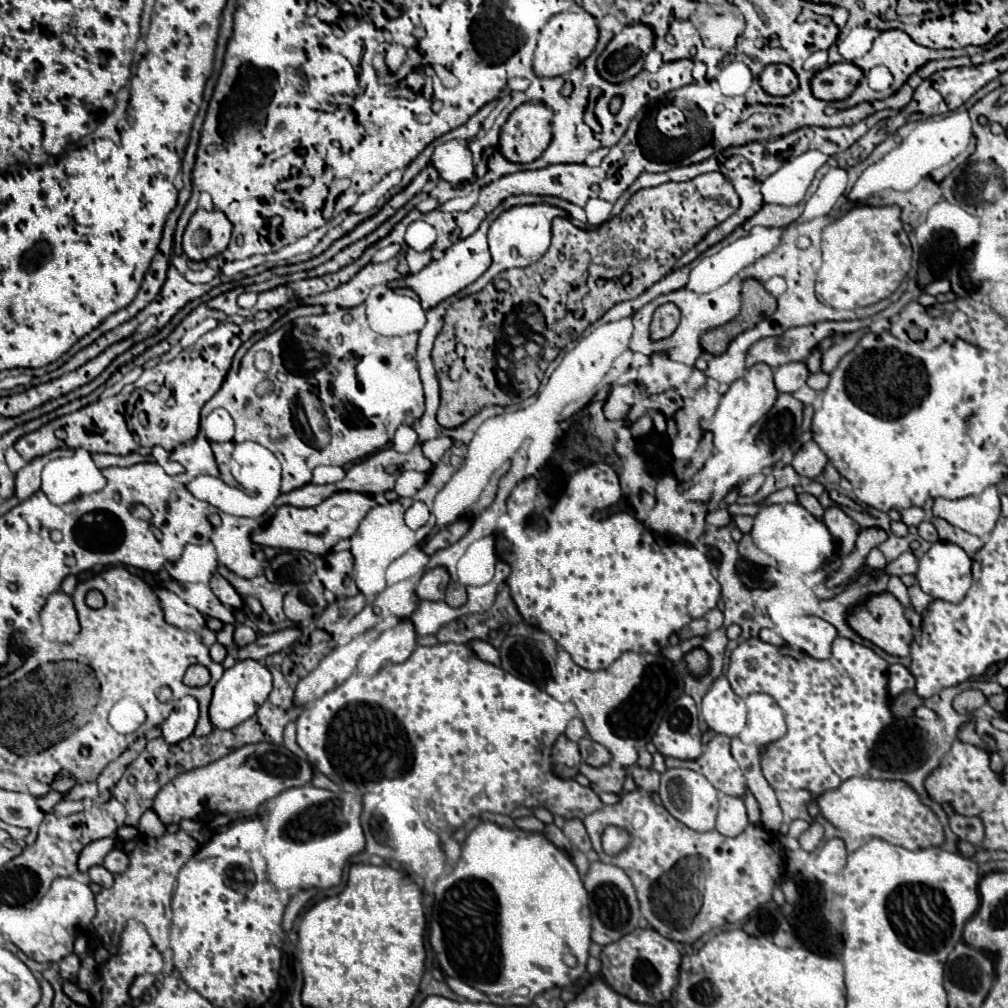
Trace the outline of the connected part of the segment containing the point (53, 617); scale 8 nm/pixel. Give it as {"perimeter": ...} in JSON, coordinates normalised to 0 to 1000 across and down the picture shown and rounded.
{"perimeter":[[[56,586],[48,592],[44,604],[40,606],[40,616],[44,622],[44,630],[52,636],[71,638],[79,628],[79,616],[71,592],[63,586]]]}

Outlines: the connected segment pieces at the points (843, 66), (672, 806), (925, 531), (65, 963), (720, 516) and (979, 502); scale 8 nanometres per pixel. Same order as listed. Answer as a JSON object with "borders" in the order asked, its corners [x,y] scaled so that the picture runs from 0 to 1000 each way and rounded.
{"borders":[[[[827,63],[812,70],[806,78],[806,94],[815,100],[839,98],[855,78],[855,70],[845,63]]],[[[663,763],[657,769],[655,785],[653,785],[659,803],[673,814],[677,814],[681,820],[688,824],[706,824],[710,814],[710,797],[712,797],[712,785],[706,781],[706,777],[685,763]]],[[[919,515],[919,517],[915,517],[913,521],[911,521],[911,531],[915,533],[915,535],[919,535],[919,537],[923,537],[923,539],[927,539],[927,537],[931,537],[931,529],[929,529],[929,525],[927,525],[927,521]]],[[[65,947],[62,953],[60,953],[60,967],[67,973],[75,973],[75,967],[77,967],[77,961],[79,961],[79,949],[77,947]]],[[[716,503],[716,505],[712,505],[710,509],[708,509],[708,507],[706,507],[706,509],[702,509],[700,517],[702,517],[702,519],[706,519],[706,521],[710,521],[710,523],[718,523],[718,521],[722,521],[722,519],[726,517],[726,511],[722,509],[722,505],[720,505],[720,503]]],[[[988,483],[976,485],[972,491],[956,495],[929,495],[925,503],[927,513],[938,515],[942,521],[952,523],[972,535],[978,535],[992,511],[992,495]]]]}

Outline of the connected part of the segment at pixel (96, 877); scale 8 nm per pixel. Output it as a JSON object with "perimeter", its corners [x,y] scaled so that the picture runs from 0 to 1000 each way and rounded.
{"perimeter":[[[89,860],[87,862],[87,866],[89,866],[89,870],[91,870],[91,874],[93,876],[97,876],[99,880],[109,880],[111,876],[113,876],[113,868],[107,864],[107,862],[103,862],[103,860]]]}

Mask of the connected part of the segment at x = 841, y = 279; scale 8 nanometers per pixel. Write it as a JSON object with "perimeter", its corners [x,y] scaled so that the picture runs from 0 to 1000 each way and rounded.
{"perimeter":[[[849,205],[815,229],[815,265],[810,293],[829,307],[849,307],[885,293],[903,269],[905,245],[893,219],[893,205]]]}

